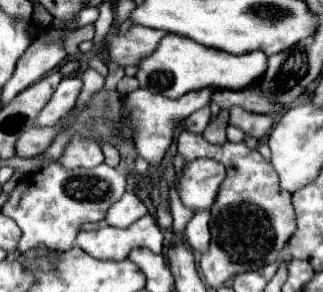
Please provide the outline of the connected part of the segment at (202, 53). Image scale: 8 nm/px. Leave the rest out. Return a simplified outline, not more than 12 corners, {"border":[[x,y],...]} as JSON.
{"border":[[168,34],[140,62],[142,88],[176,100],[242,90],[266,54],[236,56]]}

